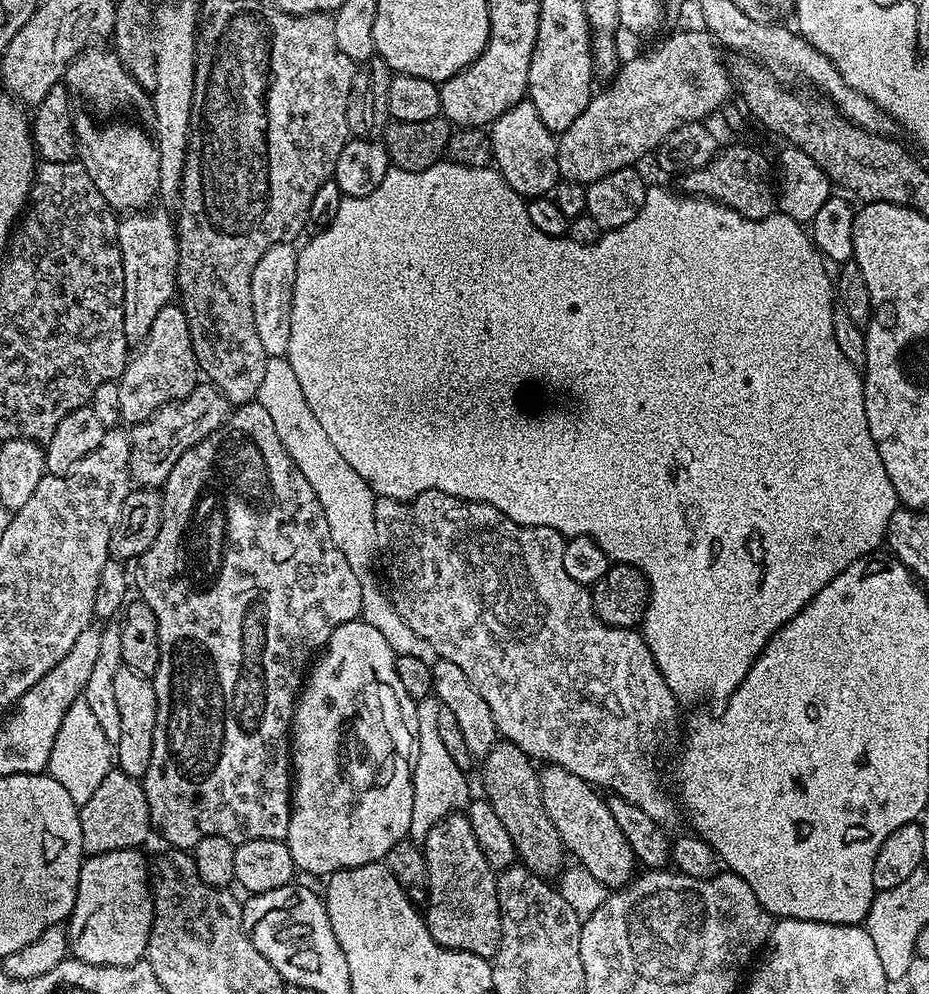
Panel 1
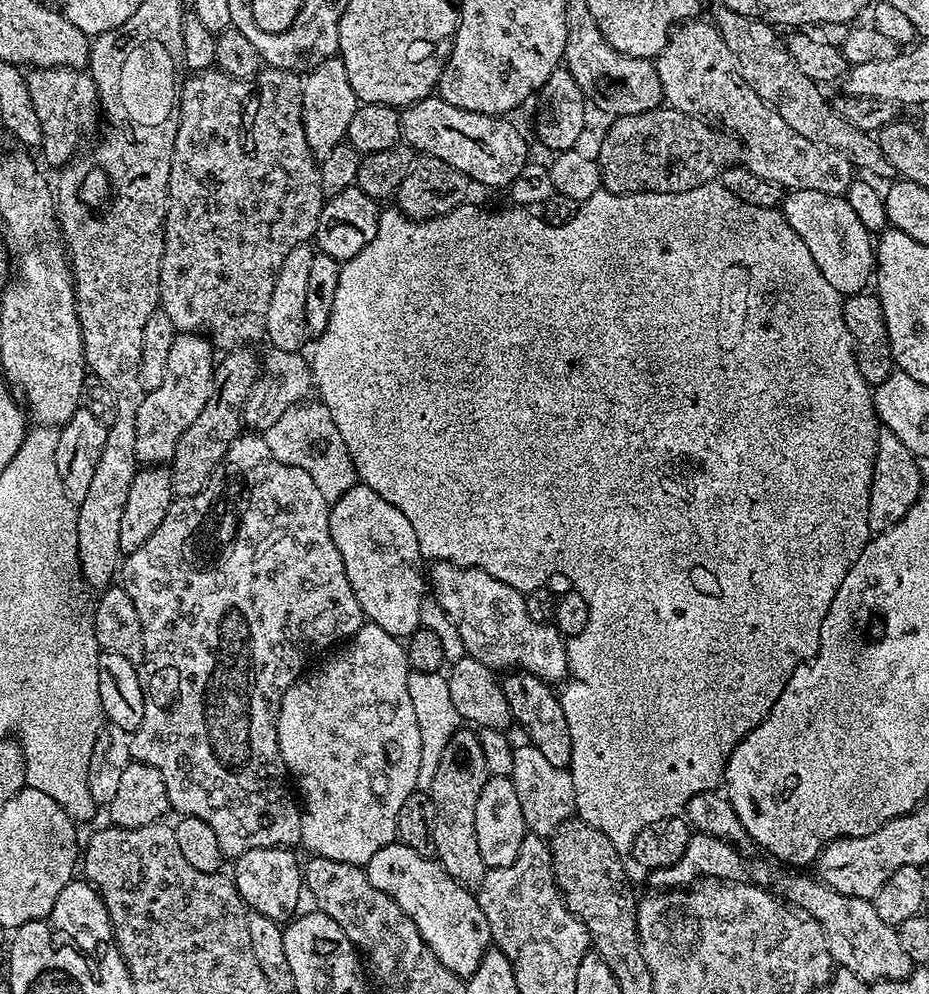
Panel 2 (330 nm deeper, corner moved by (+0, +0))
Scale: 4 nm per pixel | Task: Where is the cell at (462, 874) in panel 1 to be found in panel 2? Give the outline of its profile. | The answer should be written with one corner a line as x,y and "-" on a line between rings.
461,727
450,738
446,751
442,753
442,762
438,762
438,770
434,770
430,795
436,811
435,859
444,867
446,874
450,874
450,878
469,890
479,888
486,871
482,854
478,851
478,834
474,831
474,810
478,806
478,794
482,794
482,786
486,786
488,777
479,735
471,727

